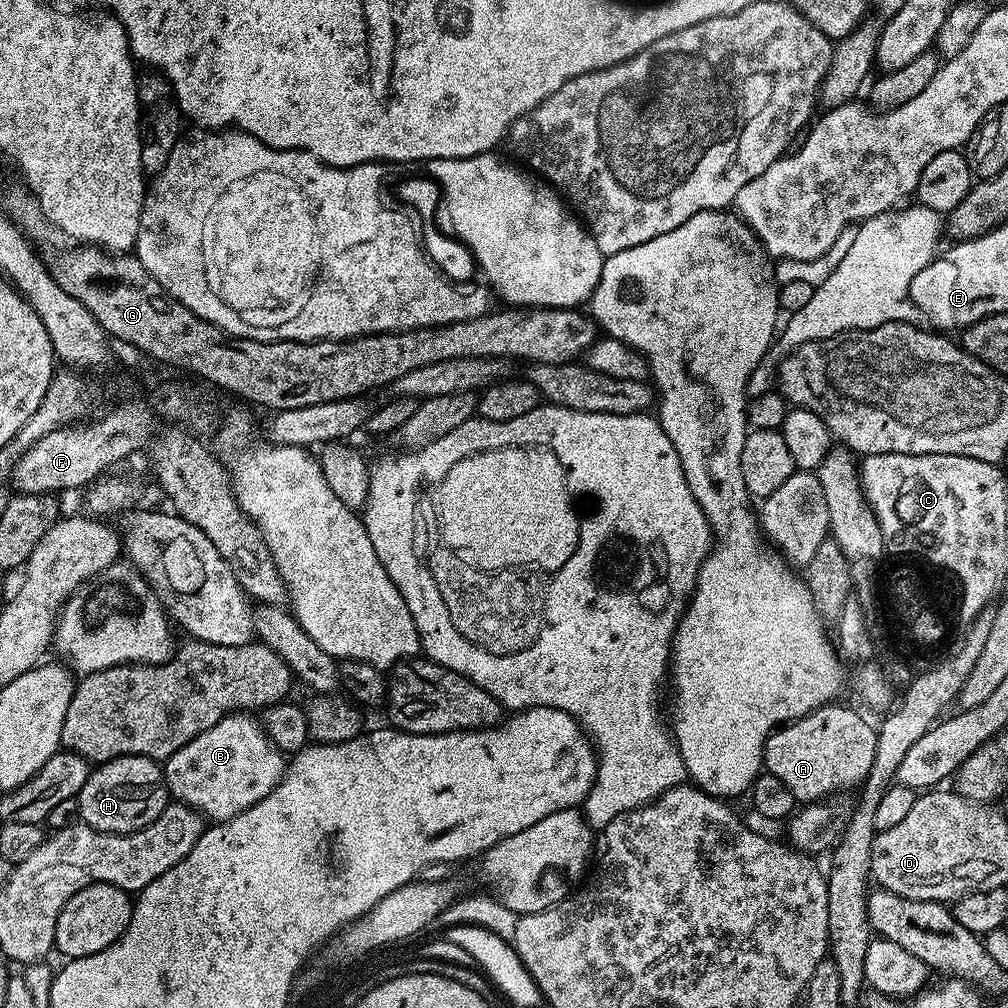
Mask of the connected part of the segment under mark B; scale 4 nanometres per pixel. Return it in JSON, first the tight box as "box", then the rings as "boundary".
{"box":[163,710,285,822],"boundary":[[[233,710],[163,761],[168,795],[200,813],[208,822],[229,820],[262,802],[284,777],[285,753],[272,745],[261,721],[244,710]]]}

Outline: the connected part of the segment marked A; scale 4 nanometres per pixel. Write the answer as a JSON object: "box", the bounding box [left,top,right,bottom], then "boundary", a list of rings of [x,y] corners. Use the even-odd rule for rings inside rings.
{"box":[763,702,876,802],"boundary":[[[840,702],[823,704],[820,708],[815,708],[814,711],[806,713],[805,716],[798,717],[797,720],[791,721],[779,728],[769,736],[764,743],[764,762],[763,767],[770,774],[774,774],[774,778],[780,779],[783,784],[790,789],[790,794],[794,794],[797,802],[819,802],[825,798],[831,797],[833,794],[840,794],[843,788],[855,789],[857,786],[864,783],[865,778],[870,774],[870,766],[874,766],[874,746],[876,745],[876,728],[873,725],[868,725],[858,713],[852,708],[843,708]]]}

